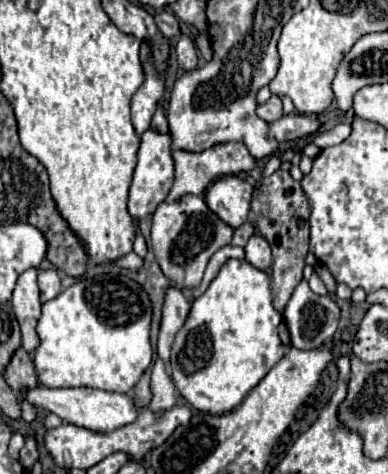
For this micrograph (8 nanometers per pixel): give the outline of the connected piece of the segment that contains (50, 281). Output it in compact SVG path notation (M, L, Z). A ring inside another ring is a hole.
M56 269L38 271L38 287L42 301L50 301L60 293L60 273Z

